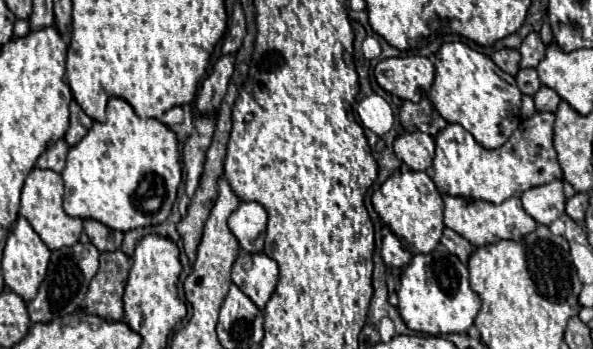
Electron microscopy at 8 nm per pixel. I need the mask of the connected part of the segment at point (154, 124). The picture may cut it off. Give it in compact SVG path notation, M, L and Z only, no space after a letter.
M110 98L106 106L106 122L94 122L88 134L70 148L64 178L64 210L74 218L94 218L112 230L128 232L140 226L154 226L168 218L176 200L182 176L178 138L156 118L140 118L124 98Z

